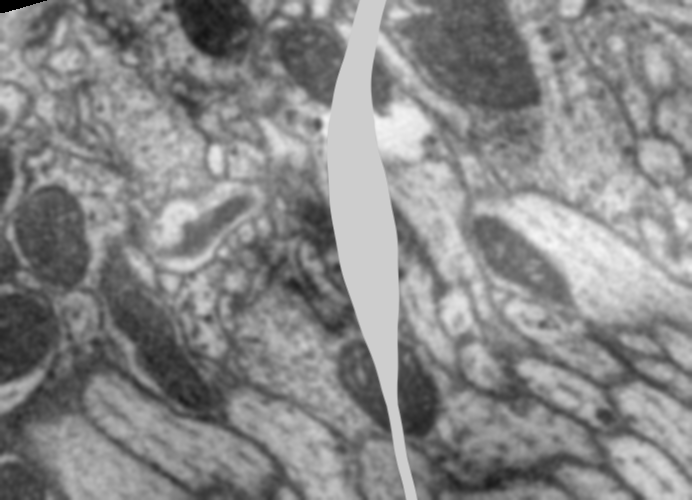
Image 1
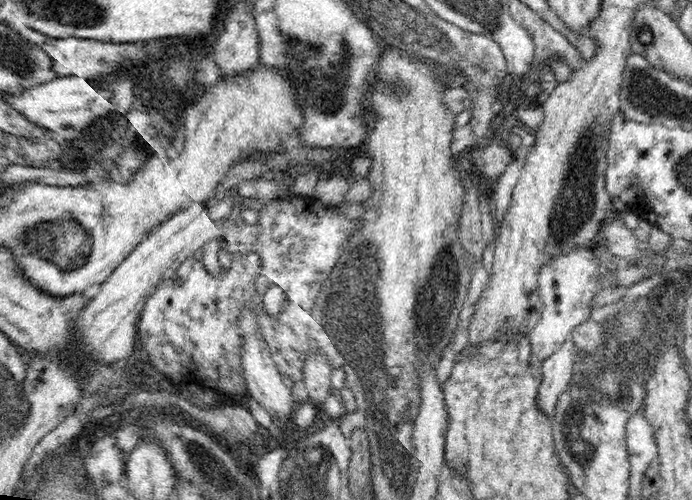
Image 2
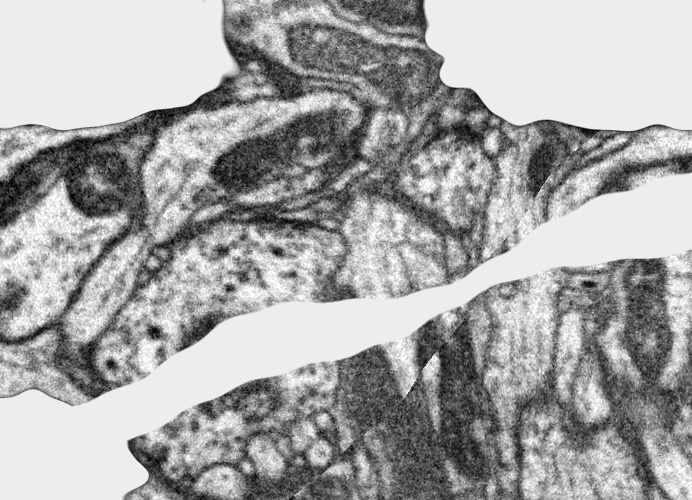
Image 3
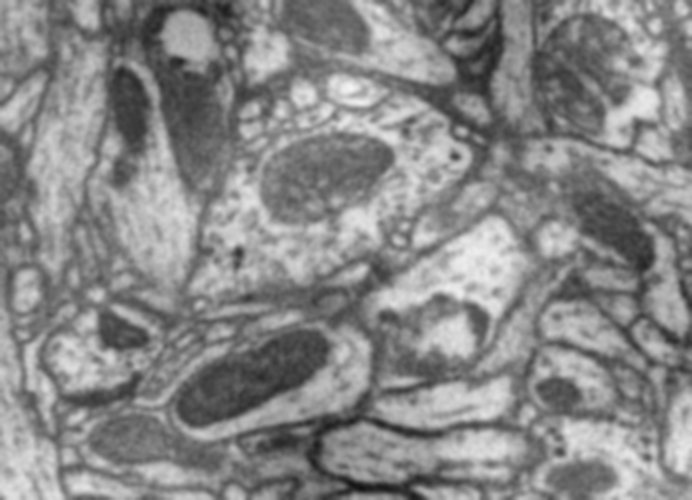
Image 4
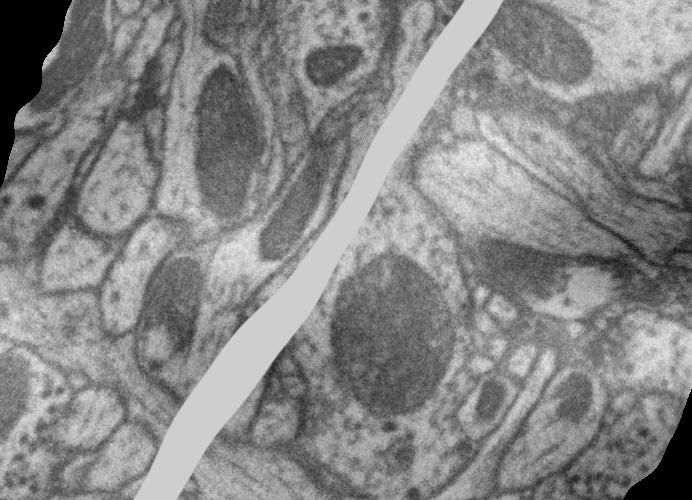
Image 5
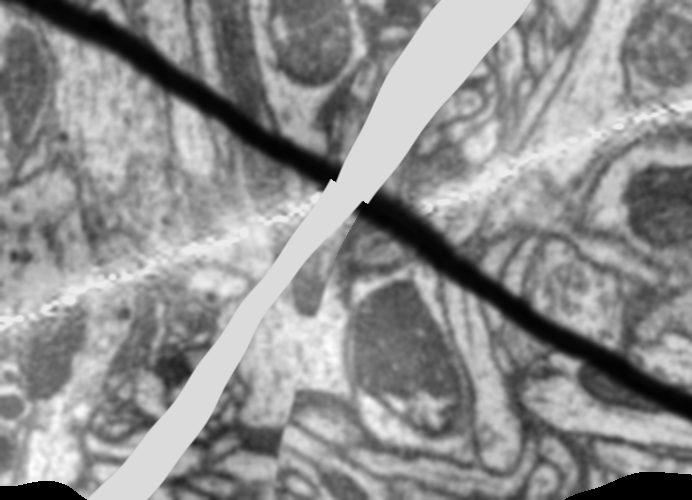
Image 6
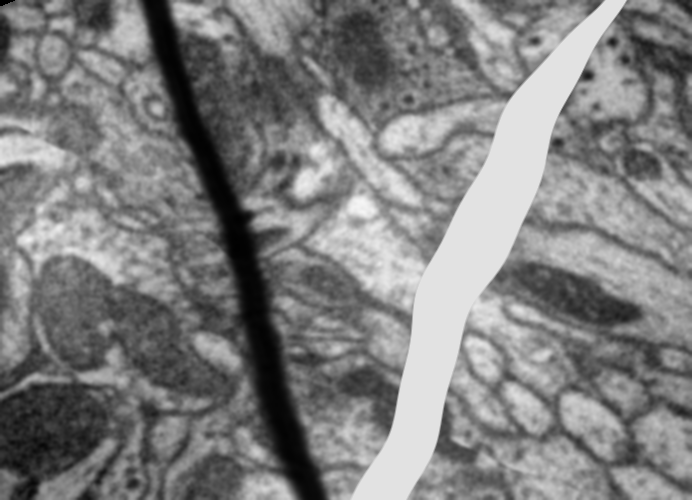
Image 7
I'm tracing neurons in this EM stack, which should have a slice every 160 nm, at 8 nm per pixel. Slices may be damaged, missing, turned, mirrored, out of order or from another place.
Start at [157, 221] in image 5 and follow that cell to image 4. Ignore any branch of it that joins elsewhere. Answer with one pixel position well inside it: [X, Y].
[447, 405]

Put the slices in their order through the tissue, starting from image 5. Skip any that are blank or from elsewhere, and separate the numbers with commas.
5, 4, 3, 2, 6, 7, 1

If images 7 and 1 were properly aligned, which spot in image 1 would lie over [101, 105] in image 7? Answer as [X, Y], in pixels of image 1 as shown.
[119, 83]

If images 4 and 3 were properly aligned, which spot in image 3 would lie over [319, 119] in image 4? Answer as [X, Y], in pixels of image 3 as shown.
[255, 453]

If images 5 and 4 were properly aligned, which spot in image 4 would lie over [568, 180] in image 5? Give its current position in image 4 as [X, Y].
[85, 117]

